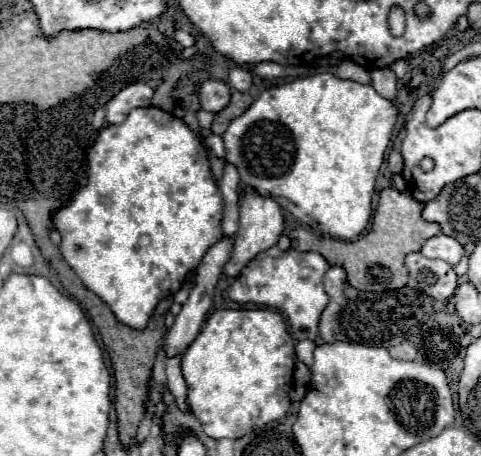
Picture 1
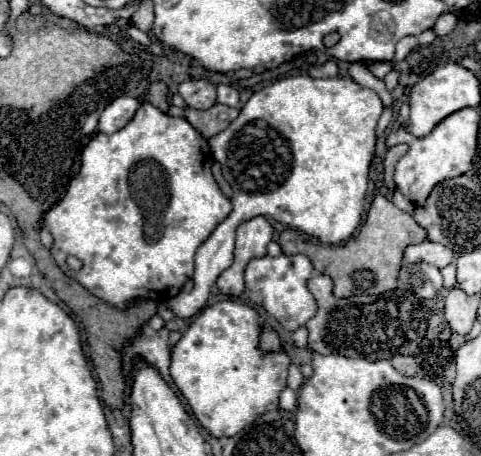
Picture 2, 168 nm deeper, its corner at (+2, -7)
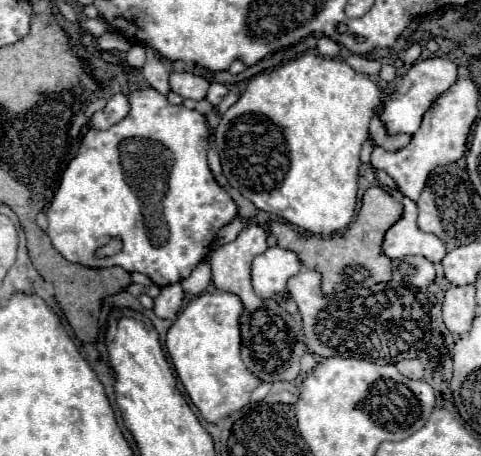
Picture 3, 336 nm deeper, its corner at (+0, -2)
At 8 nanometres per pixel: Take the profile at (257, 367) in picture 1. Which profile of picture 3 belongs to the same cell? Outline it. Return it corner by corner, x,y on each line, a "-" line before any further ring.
205,293
189,301
181,315
173,321
167,331
167,351
175,365
177,377
183,383
189,399
199,409
199,413
209,421
219,419
243,409
249,403
251,391
261,383
253,377
241,361
241,331
239,315
243,303
233,293

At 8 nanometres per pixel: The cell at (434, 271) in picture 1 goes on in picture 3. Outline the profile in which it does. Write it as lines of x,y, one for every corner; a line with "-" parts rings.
407,255
393,261
393,269
403,275
403,279
415,287
427,287
435,279
433,263
421,255

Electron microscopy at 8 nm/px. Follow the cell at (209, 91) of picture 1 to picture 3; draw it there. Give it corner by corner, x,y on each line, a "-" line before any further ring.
171,73
169,85
173,93
179,93
183,99
195,99
195,101
205,99
209,89
209,81
193,73

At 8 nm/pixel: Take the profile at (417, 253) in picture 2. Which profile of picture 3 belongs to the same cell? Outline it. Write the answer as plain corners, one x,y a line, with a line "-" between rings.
403,197
403,215
387,229
383,237
383,253
389,259
405,255
423,255
433,263
445,257
445,245
437,235
425,233
417,227
418,209
415,201

